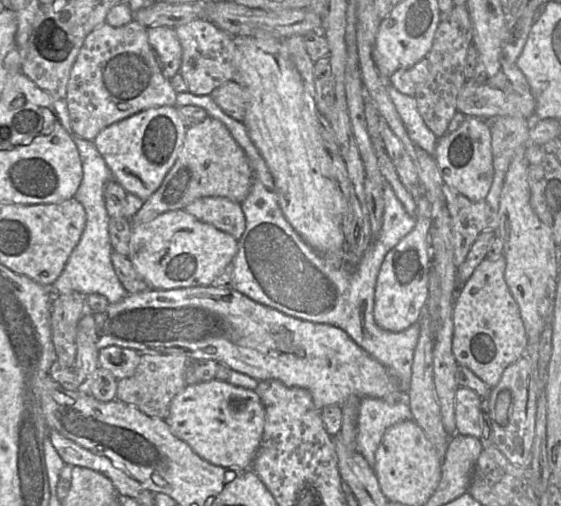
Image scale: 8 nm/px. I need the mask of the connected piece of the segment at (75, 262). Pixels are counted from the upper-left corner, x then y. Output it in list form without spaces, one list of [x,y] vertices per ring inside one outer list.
[[[72,134],[72,137],[78,148],[83,168],[83,178],[74,198],[85,209],[86,226],[62,274],[53,283],[51,289],[54,294],[79,293],[85,297],[97,293],[105,296],[110,304],[117,303],[126,298],[128,292],[120,282],[111,260],[110,217],[106,209],[104,187],[109,180],[113,179],[112,173],[93,141],[75,134]]]

